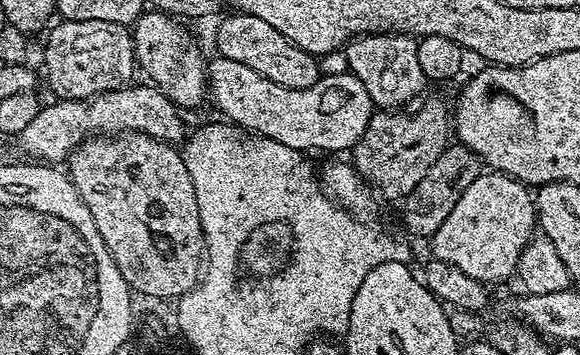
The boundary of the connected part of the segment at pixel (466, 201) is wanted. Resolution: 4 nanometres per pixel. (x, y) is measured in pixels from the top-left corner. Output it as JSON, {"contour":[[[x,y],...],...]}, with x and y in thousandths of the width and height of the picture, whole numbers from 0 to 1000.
{"contour":[[[845,482],[824,493],[793,544],[793,566],[766,611],[766,634],[752,645],[740,685],[748,704],[747,727],[786,746],[786,758],[807,769],[807,780],[821,780],[821,792],[850,803],[891,766],[897,713],[922,651],[924,561],[916,530],[881,493]]]}

